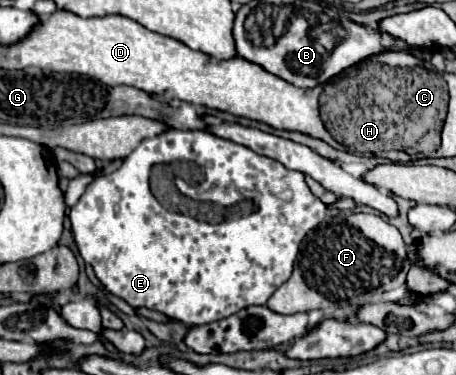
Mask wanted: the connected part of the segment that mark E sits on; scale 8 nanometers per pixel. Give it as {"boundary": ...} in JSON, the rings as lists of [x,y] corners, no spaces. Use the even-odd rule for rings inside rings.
{"boundary":[[[173,130],[173,132],[161,134],[161,136],[155,136],[155,138],[149,138],[149,140],[141,140],[137,144],[137,148],[123,160],[123,164],[111,176],[103,176],[103,178],[93,180],[87,186],[87,190],[83,192],[83,196],[79,198],[79,202],[71,208],[69,220],[71,220],[71,230],[73,230],[73,236],[75,236],[79,254],[83,256],[83,260],[87,264],[93,266],[95,276],[99,278],[99,282],[103,284],[103,288],[109,294],[125,300],[133,308],[157,310],[157,312],[161,312],[169,318],[185,322],[187,326],[197,326],[197,324],[209,324],[209,322],[215,322],[215,320],[223,320],[223,318],[227,318],[227,316],[231,316],[231,314],[235,314],[235,312],[239,312],[241,308],[247,308],[247,306],[267,304],[269,296],[283,282],[287,282],[287,278],[291,276],[293,264],[295,264],[297,254],[299,254],[301,240],[307,236],[309,230],[313,230],[315,226],[319,226],[319,222],[323,222],[325,212],[327,212],[327,206],[309,190],[309,186],[303,180],[303,174],[287,170],[281,162],[275,162],[273,158],[255,154],[247,146],[235,144],[231,140],[225,140],[225,138],[217,138],[210,132]],[[157,172],[163,172],[165,178],[173,178],[173,184],[171,184],[173,200],[171,202],[169,200],[163,202],[151,192],[151,186],[153,186],[151,180],[155,178]]]}

